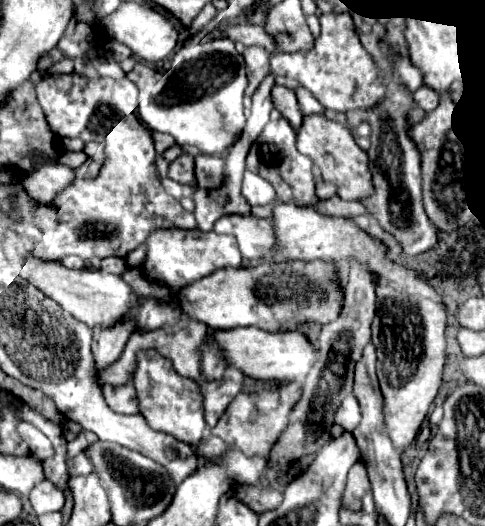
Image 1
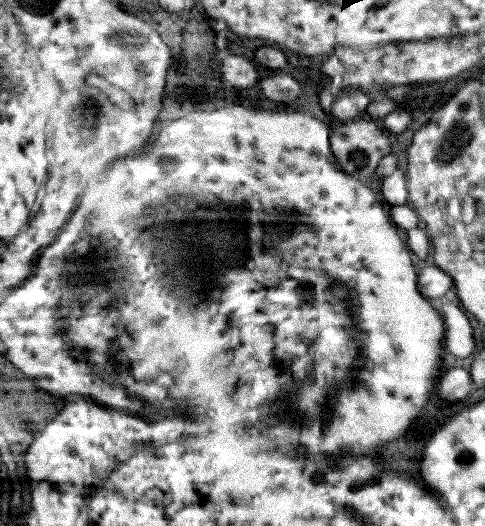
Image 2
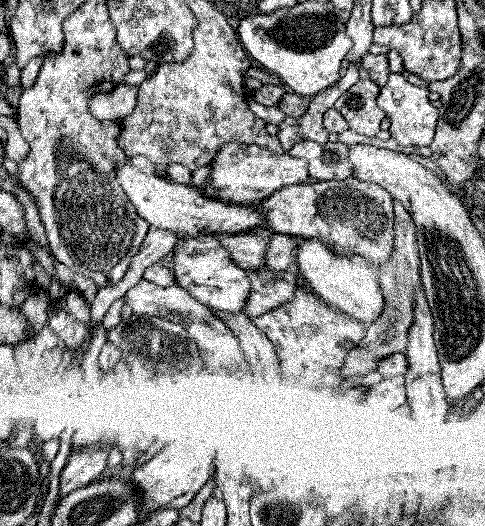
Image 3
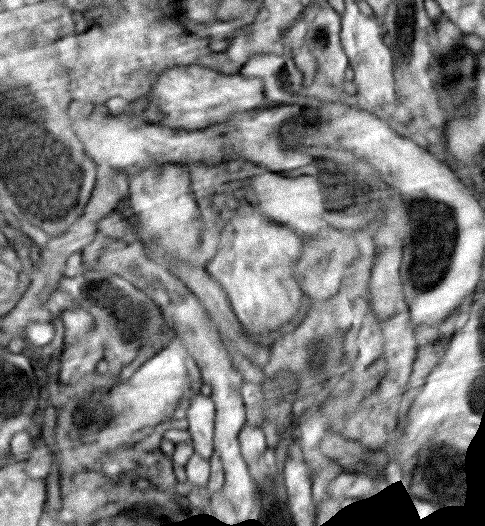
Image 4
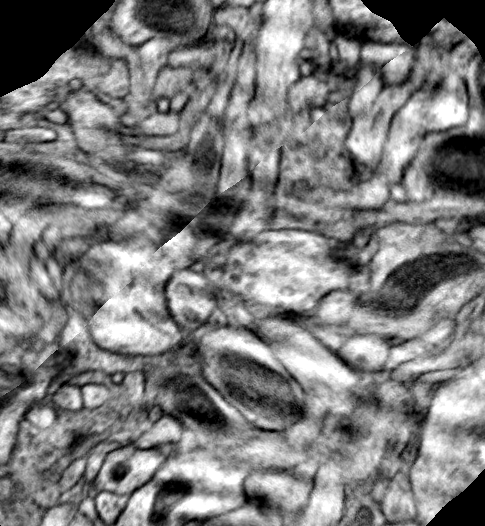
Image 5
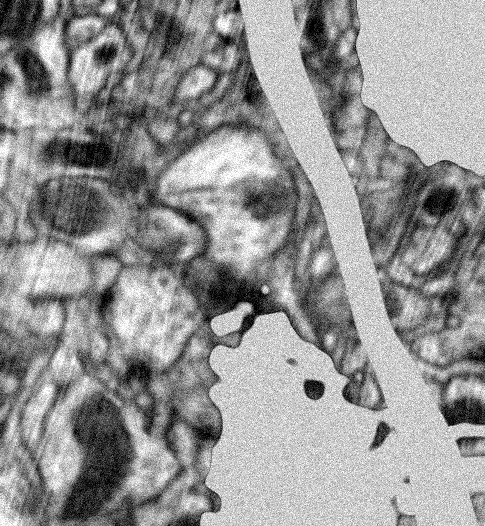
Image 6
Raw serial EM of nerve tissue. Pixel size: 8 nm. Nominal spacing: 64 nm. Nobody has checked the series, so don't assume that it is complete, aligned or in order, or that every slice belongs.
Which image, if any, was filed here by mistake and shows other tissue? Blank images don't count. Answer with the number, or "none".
2

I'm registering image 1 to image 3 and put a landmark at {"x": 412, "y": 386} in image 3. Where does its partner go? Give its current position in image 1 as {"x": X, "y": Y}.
{"x": 363, "y": 433}

